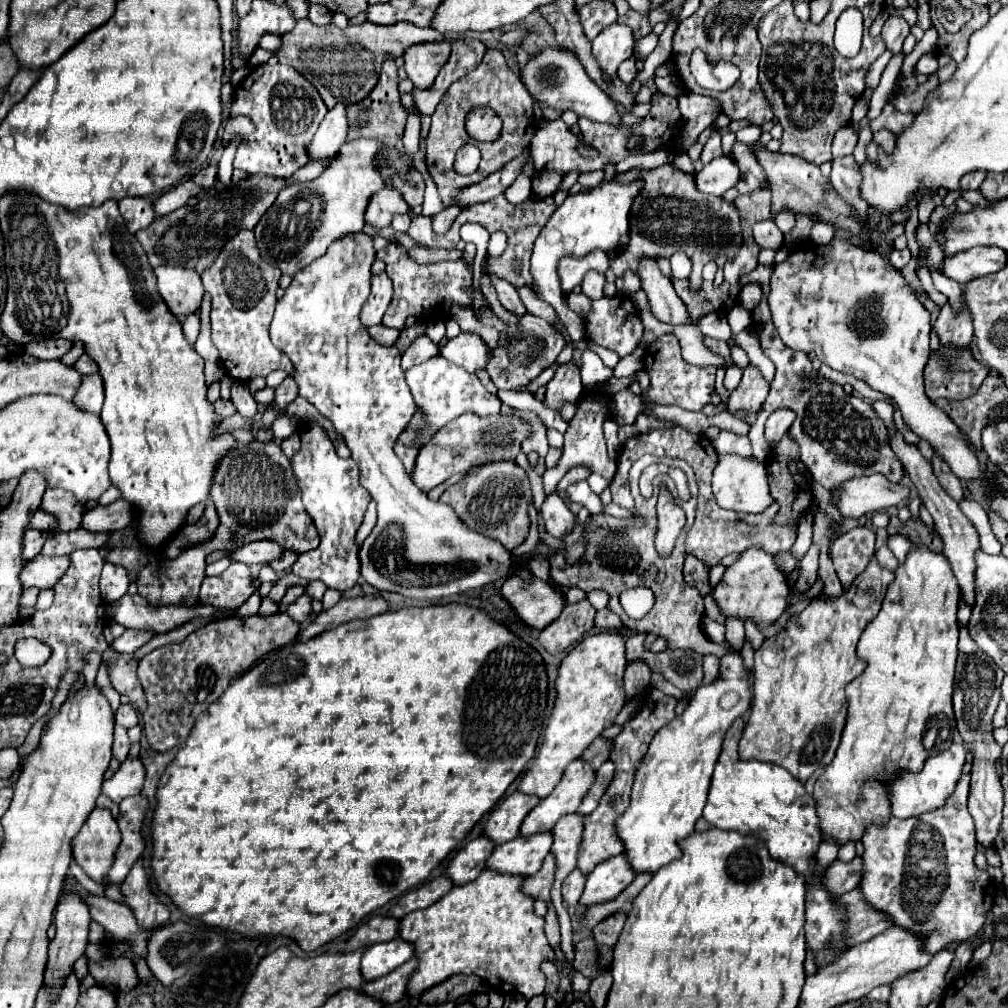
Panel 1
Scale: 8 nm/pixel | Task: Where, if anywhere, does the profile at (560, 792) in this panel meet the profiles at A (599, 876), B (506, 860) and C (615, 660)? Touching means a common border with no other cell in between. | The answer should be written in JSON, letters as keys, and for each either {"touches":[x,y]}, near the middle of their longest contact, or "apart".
{"A":"apart","B":{"touches":[535,833]},"C":{"touches":[561,777]}}

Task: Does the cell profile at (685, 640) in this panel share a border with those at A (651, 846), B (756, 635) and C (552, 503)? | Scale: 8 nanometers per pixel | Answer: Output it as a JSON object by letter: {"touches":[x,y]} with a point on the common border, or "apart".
{"A":{"touches":[711,639]},"B":"apart","C":{"touches":[570,530]}}

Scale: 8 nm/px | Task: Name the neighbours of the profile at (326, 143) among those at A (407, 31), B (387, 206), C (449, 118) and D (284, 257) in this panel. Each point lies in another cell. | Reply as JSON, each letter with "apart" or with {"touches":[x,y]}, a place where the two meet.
{"A":{"touches":[337,103]},"B":"apart","C":"apart","D":{"touches":[340,147]}}

